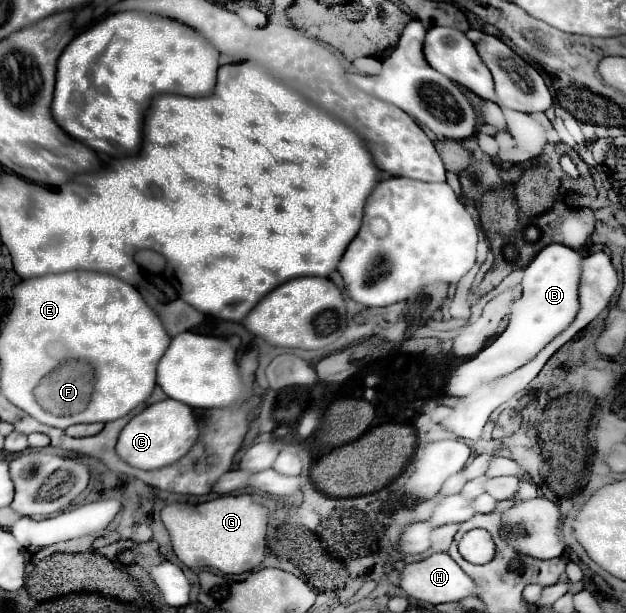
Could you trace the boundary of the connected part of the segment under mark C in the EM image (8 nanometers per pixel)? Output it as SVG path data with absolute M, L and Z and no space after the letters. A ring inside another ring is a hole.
M165 399L159 403L153 403L145 407L139 415L135 415L121 431L119 441L117 441L117 455L137 467L137 469L159 469L165 465L171 465L179 461L195 443L197 439L197 419L191 411L191 407L175 401L175 399Z

